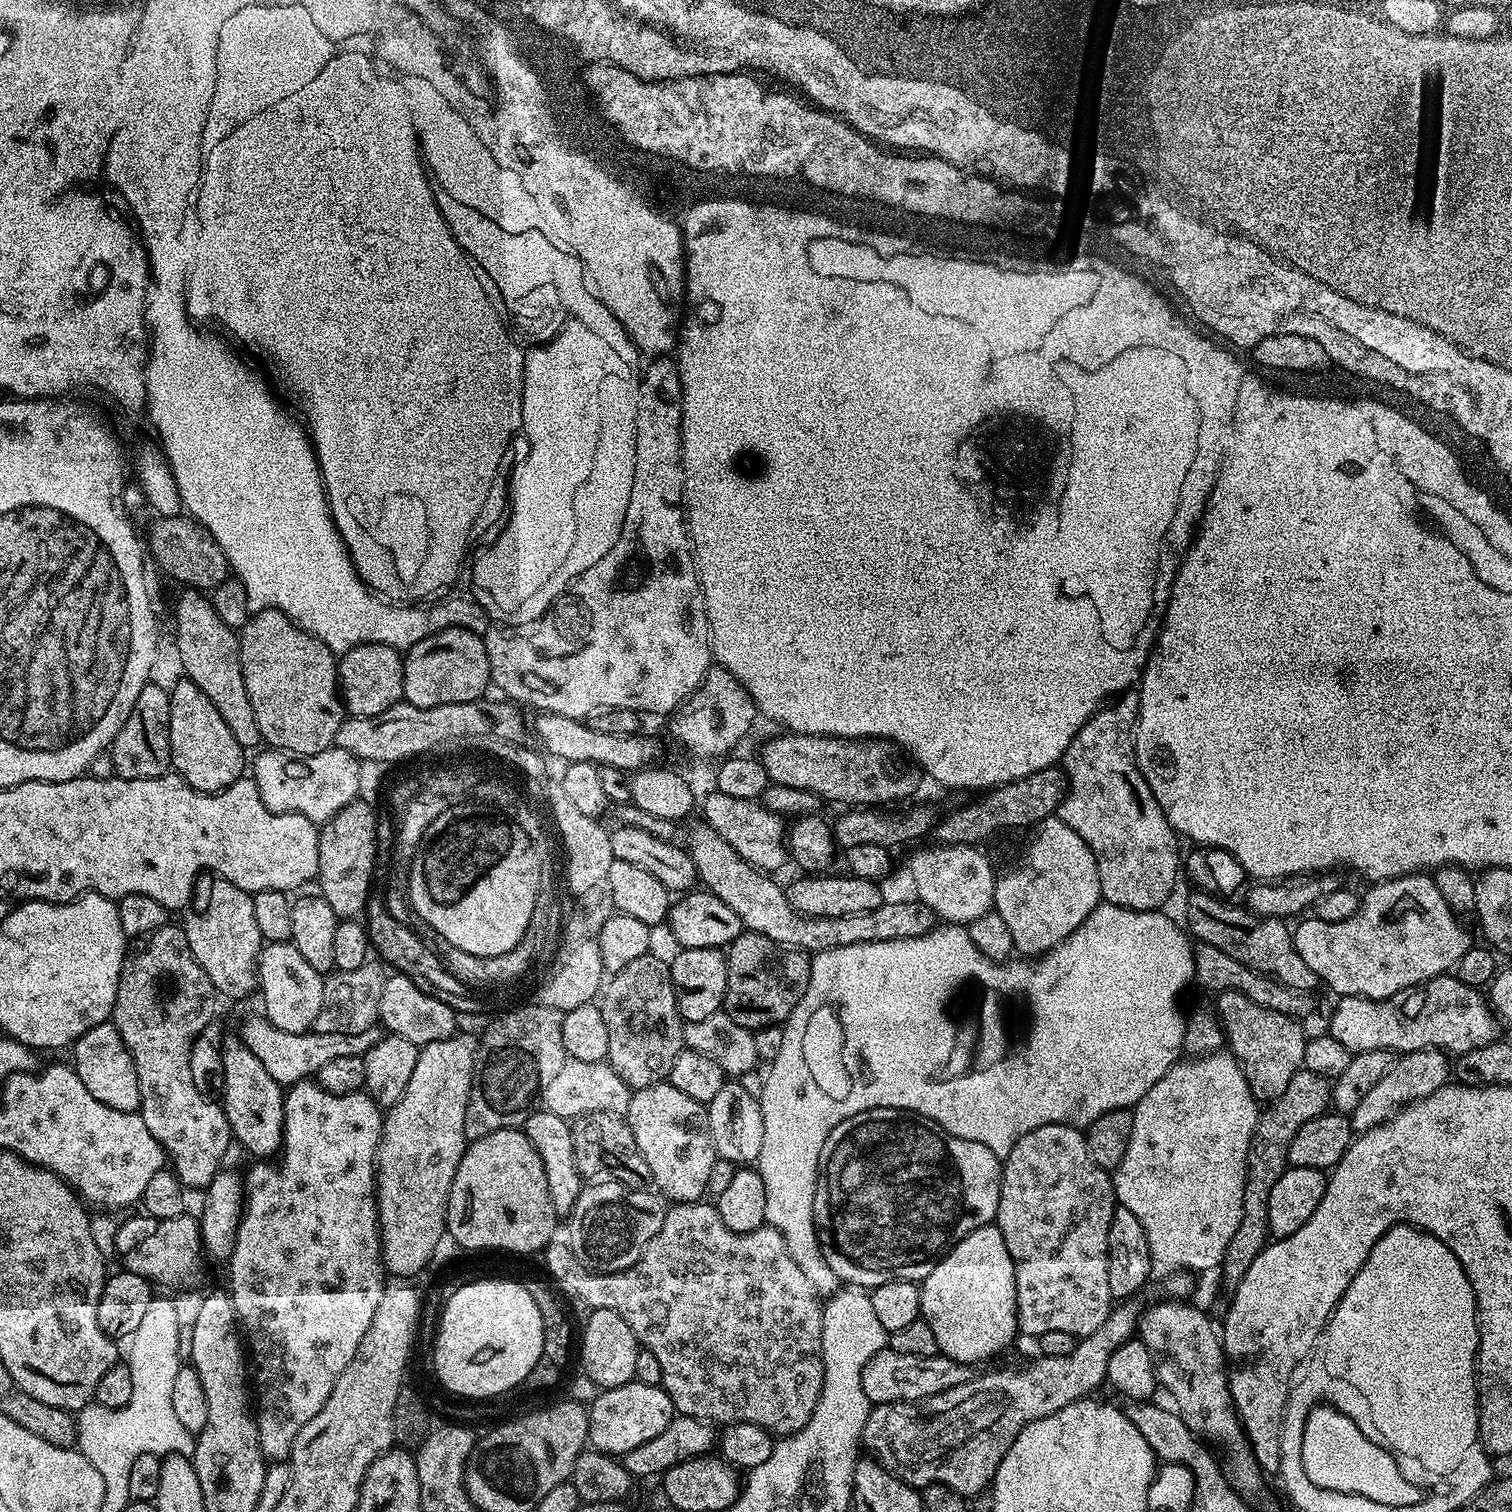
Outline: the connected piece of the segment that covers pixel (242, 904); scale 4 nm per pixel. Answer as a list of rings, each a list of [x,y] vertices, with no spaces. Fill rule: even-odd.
[[[223,878],[213,881],[204,905],[197,912],[189,911],[189,916],[182,920],[182,927],[198,966],[206,970],[217,993],[221,997],[240,1000],[251,992],[253,995],[258,988],[258,961],[262,941],[258,921],[254,919],[254,902],[250,893],[234,886],[234,882]]]

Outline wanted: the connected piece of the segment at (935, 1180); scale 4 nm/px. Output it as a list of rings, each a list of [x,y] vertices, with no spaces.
[[[871,1108],[862,1114],[854,1114],[842,1122],[838,1122],[834,1126],[834,1130],[830,1130],[826,1142],[822,1142],[822,1154],[820,1155],[818,1174],[816,1175],[816,1193],[814,1194],[816,1237],[830,1270],[834,1270],[837,1281],[848,1286],[859,1286],[864,1290],[877,1288],[891,1280],[923,1282],[930,1274],[930,1270],[934,1270],[936,1261],[952,1245],[957,1244],[962,1238],[966,1238],[966,1234],[970,1234],[974,1230],[995,1221],[998,1198],[1000,1197],[1001,1171],[1001,1157],[993,1154],[990,1149],[982,1146],[980,1142],[970,1142],[966,1138],[958,1138],[954,1134],[944,1131],[932,1120],[915,1115],[903,1108]]]

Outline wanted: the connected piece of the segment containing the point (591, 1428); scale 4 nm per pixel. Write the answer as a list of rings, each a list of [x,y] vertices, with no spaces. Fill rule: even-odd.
[[[633,1382],[605,1388],[596,1395],[591,1397],[592,1404],[587,1405],[588,1444],[609,1456],[622,1458],[630,1450],[650,1442],[650,1438],[658,1438],[670,1426],[674,1415],[672,1397],[655,1384]]]

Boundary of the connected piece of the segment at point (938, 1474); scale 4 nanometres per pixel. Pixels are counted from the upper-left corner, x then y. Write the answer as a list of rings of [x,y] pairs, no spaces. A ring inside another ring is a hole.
[[[1124,1302],[1113,1307],[1106,1322],[1094,1330],[1094,1334],[1083,1337],[1076,1349],[1065,1356],[1041,1355],[1029,1368],[1020,1368],[1017,1372],[988,1372],[985,1376],[973,1375],[962,1386],[954,1386],[942,1394],[927,1396],[919,1402],[901,1402],[899,1404],[878,1404],[869,1411],[868,1421],[862,1437],[875,1459],[881,1461],[884,1469],[892,1472],[900,1480],[906,1481],[917,1490],[923,1490],[927,1484],[945,1484],[965,1498],[973,1498],[987,1489],[994,1477],[1006,1450],[1018,1438],[1018,1434],[1030,1422],[1046,1418],[1062,1406],[1070,1406],[1075,1400],[1091,1397],[1092,1392],[1108,1379],[1110,1358],[1118,1346],[1133,1339],[1138,1328],[1138,1308],[1132,1302]]]

